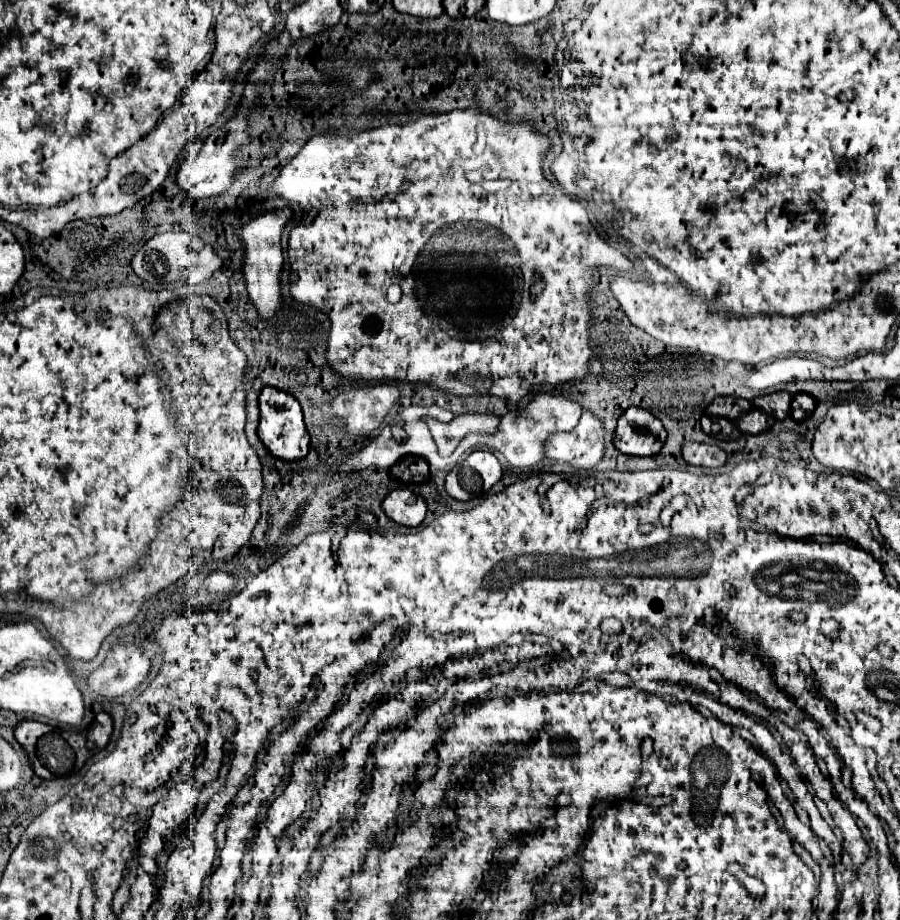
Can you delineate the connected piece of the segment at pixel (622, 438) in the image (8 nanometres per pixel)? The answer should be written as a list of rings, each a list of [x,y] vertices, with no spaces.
[[[629,407],[615,431],[615,447],[627,455],[657,455],[667,439],[663,423],[641,407]]]

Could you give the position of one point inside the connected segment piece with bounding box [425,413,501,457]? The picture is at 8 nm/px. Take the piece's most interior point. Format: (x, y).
(447, 435)

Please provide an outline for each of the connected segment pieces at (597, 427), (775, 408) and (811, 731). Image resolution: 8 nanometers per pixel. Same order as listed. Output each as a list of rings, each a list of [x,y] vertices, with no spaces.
[[[583,409],[579,425],[569,433],[553,433],[543,443],[545,457],[565,461],[575,469],[595,469],[603,459],[605,429],[595,413]]]
[[[777,391],[769,395],[761,395],[753,399],[753,405],[759,407],[761,411],[767,411],[767,415],[775,419],[785,419],[791,411],[791,393],[787,391]]]
[[[807,717],[807,719],[803,719],[803,721],[801,721],[801,725],[799,725],[799,727],[809,735],[809,745],[811,745],[811,749],[813,749],[813,751],[817,751],[817,731],[819,731],[819,729],[817,729],[817,723],[815,723],[813,719],[809,719],[809,717]]]

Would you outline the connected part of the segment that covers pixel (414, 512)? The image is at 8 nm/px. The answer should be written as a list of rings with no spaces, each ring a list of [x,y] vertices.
[[[393,489],[383,501],[383,509],[395,523],[417,527],[425,519],[427,503],[411,489]]]

